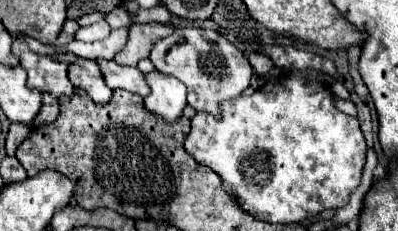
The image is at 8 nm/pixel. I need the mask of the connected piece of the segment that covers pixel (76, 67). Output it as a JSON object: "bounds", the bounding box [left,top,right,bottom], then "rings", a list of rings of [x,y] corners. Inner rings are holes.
{"bounds":[55,53,111,104],"rings":[[[58,53],[55,59],[60,62],[66,62],[69,65],[69,80],[73,82],[75,88],[85,90],[93,102],[97,104],[105,104],[111,98],[111,88],[105,86],[105,80],[101,78],[99,66],[95,60],[85,60],[85,58],[78,58],[73,53]]]}

